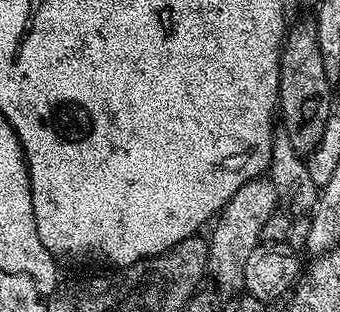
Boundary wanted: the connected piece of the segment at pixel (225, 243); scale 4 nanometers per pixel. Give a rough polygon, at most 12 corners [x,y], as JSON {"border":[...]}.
{"border":[[268,178],[244,182],[213,221],[209,279],[237,293],[278,208]]}

